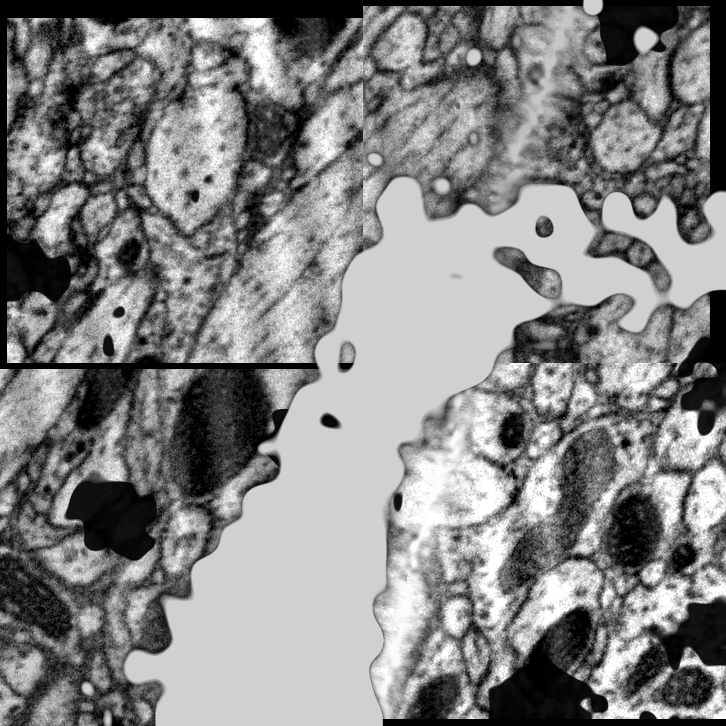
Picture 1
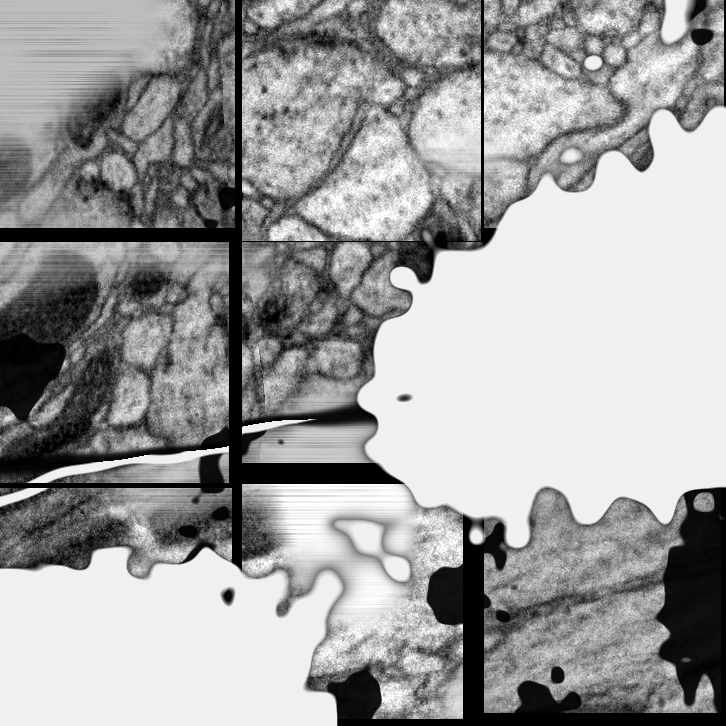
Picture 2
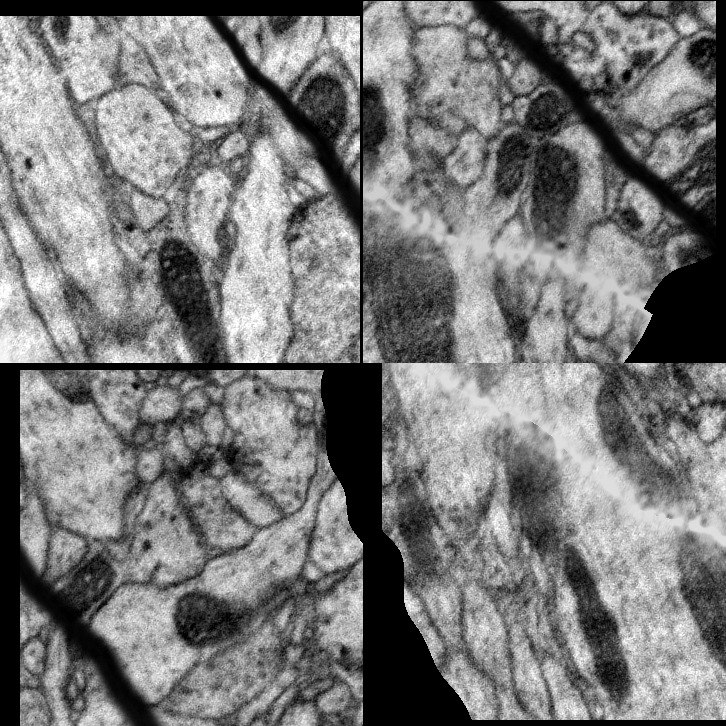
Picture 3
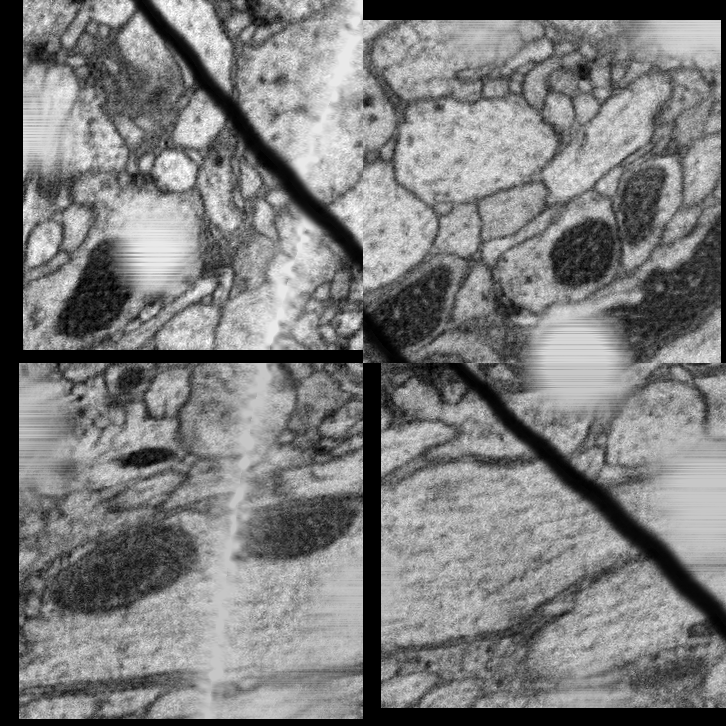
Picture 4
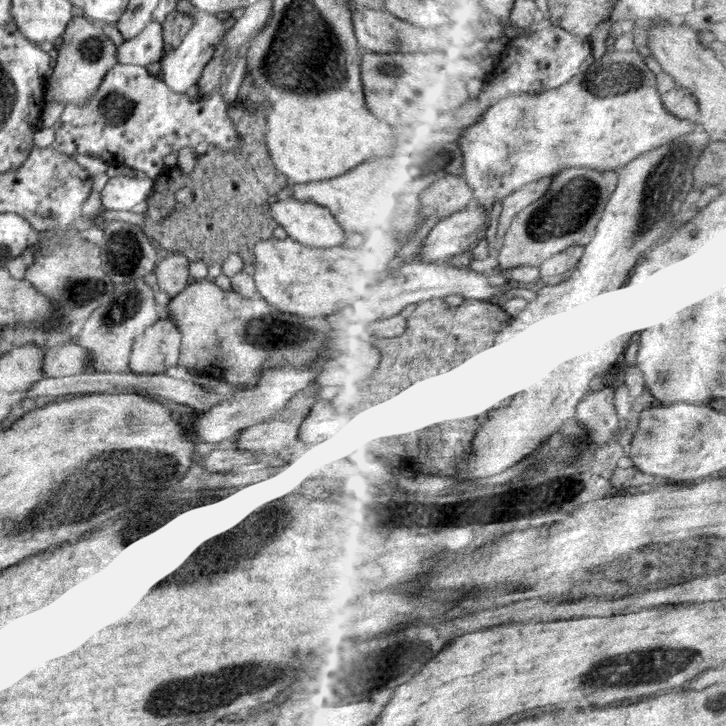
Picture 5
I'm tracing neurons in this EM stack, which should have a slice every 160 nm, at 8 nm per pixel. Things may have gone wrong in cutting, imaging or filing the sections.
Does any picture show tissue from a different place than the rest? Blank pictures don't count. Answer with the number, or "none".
1

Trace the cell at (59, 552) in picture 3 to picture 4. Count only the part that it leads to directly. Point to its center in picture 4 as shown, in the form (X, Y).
(502, 214)

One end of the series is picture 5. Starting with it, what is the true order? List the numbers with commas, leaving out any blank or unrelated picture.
5, 3, 2, 4

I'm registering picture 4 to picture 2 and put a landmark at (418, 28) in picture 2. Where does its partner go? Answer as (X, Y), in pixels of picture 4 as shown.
(409, 68)

